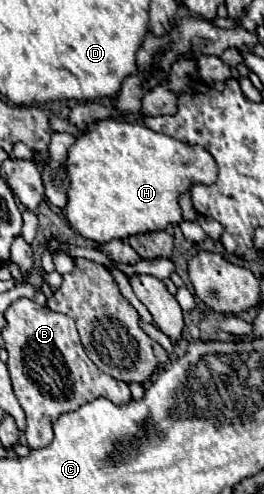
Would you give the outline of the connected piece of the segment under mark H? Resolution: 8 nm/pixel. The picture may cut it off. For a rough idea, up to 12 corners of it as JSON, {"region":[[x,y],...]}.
{"region":[[103,119],[69,149],[69,225],[105,243],[177,225],[201,145]]}

